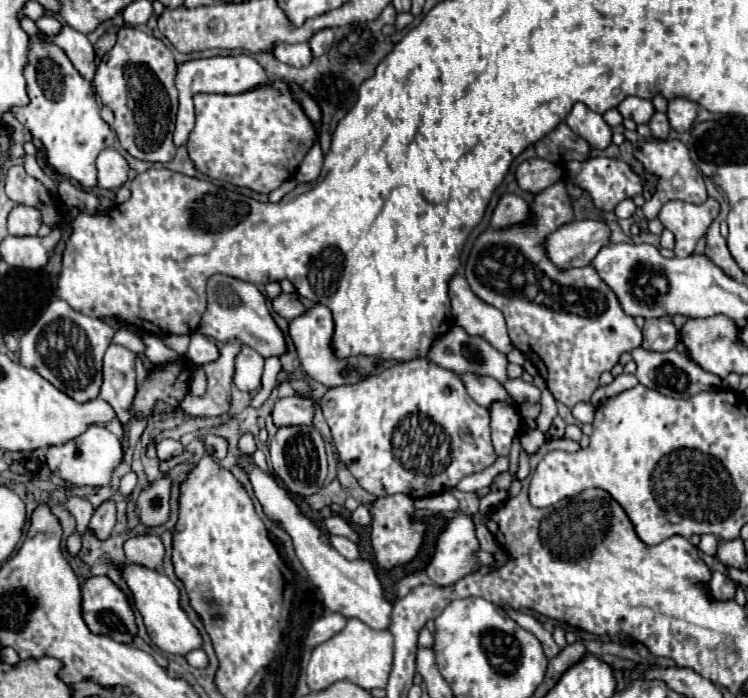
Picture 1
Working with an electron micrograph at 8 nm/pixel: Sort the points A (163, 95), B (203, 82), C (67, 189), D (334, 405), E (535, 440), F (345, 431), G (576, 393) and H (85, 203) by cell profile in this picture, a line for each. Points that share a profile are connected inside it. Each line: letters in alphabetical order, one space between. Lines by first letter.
A
B
C H
D F
E
G

